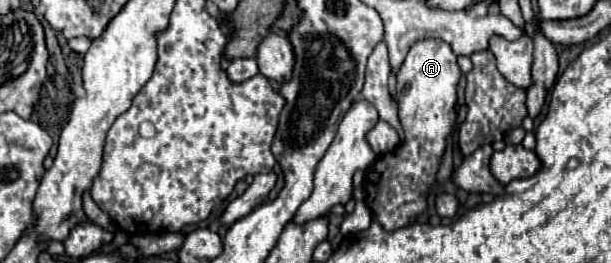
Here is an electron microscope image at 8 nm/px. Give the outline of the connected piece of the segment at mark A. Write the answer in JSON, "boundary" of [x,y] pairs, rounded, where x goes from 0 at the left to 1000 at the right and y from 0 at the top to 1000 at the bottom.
{"boundary":[[[712,144],[676,167],[650,274],[646,388],[653,411],[653,464],[663,502],[663,540],[650,548],[646,570],[617,593],[617,608],[597,646],[594,692],[597,776],[604,783],[610,837],[617,837],[633,882],[673,859],[702,783],[702,715],[712,692],[732,563],[732,525],[738,517],[748,456],[751,297],[755,274],[748,251],[748,213],[735,167]]]}

